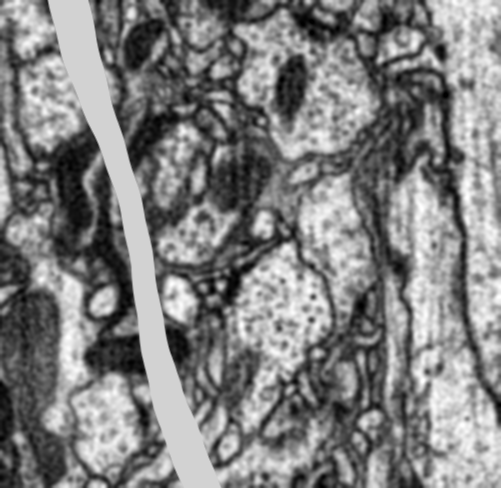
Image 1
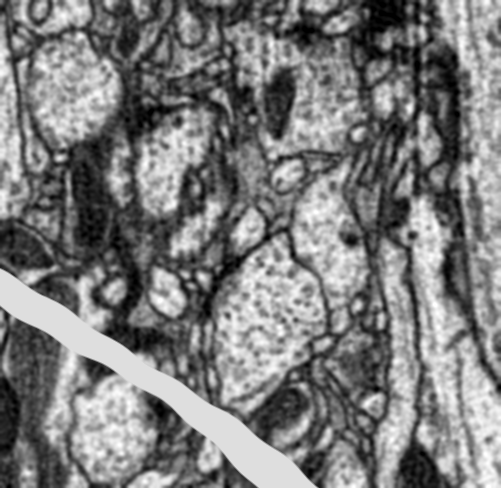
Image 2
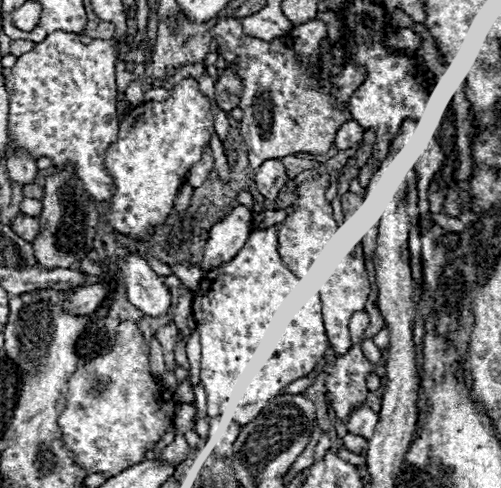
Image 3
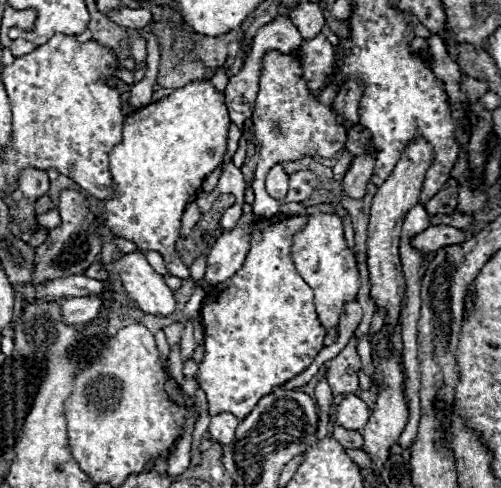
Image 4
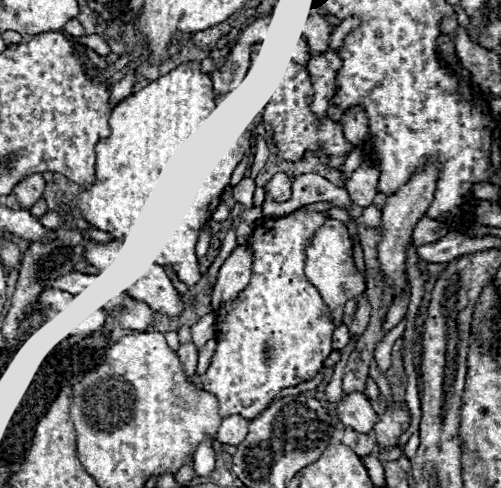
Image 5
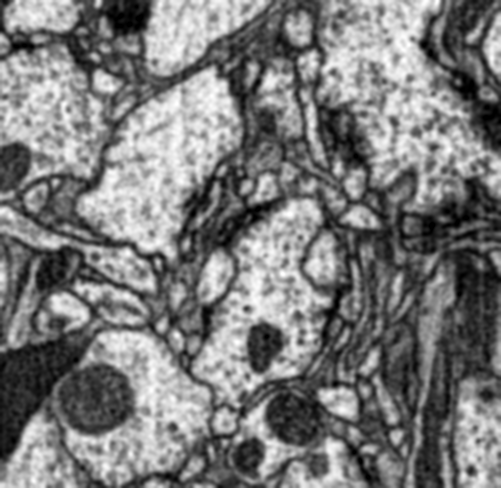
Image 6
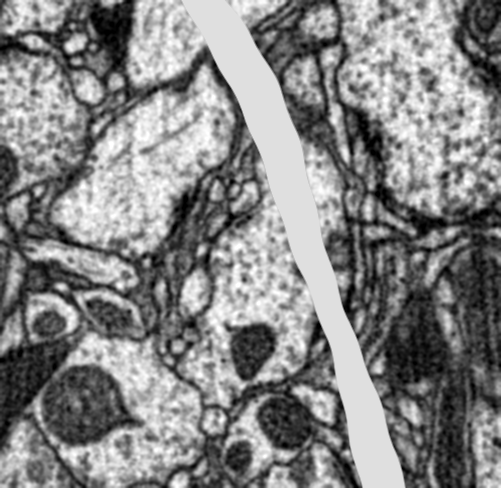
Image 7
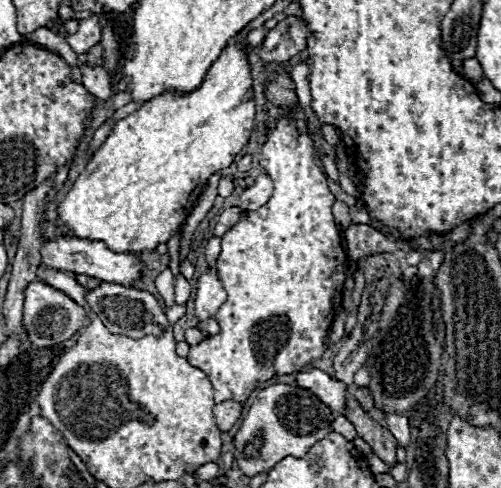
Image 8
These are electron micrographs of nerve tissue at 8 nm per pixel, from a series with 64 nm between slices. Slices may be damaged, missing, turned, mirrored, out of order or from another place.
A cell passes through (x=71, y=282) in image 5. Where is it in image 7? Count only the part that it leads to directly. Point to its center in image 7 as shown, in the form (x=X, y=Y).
(x=111, y=313)

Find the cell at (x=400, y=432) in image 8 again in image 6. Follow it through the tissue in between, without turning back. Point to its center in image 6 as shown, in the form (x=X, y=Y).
(x=392, y=418)

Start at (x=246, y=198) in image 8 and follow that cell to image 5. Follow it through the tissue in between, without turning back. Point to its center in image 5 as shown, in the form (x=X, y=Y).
(x=279, y=188)

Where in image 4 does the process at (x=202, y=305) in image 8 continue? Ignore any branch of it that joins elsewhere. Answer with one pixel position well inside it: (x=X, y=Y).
(x=228, y=257)

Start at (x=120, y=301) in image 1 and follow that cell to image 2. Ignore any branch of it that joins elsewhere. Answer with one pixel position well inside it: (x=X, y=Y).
(x=113, y=294)

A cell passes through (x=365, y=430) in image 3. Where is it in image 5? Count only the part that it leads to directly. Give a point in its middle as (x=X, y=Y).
(x=355, y=410)

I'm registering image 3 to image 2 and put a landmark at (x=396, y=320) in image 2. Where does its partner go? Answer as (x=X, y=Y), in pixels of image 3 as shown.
(x=393, y=343)

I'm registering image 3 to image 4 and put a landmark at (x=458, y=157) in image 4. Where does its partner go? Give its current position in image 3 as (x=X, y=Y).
(x=464, y=161)

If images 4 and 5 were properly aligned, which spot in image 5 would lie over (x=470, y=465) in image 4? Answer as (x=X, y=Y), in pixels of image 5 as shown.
(x=474, y=468)

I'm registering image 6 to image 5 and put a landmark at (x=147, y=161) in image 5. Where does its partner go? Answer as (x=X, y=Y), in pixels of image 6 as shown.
(x=162, y=171)

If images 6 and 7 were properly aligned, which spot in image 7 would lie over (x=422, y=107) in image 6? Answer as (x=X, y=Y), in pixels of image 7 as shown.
(x=442, y=99)

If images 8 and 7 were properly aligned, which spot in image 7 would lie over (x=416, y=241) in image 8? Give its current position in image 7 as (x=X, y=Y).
(x=425, y=237)

